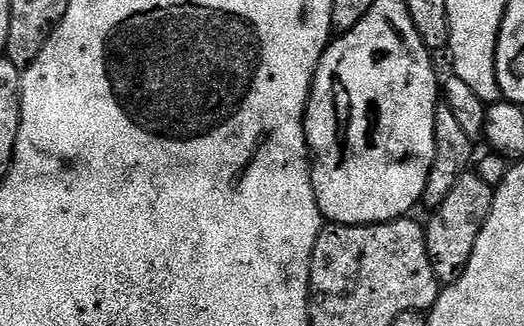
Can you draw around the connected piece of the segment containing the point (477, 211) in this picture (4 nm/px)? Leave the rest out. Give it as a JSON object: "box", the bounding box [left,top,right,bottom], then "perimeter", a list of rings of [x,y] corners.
{"box":[426,171,495,283],"perimeter":[[[468,171],[455,178],[449,195],[443,197],[438,209],[430,214],[431,222],[426,222],[427,250],[440,282],[454,283],[461,279],[473,247],[477,247],[477,235],[491,210],[495,189],[479,177],[478,172]]]}

